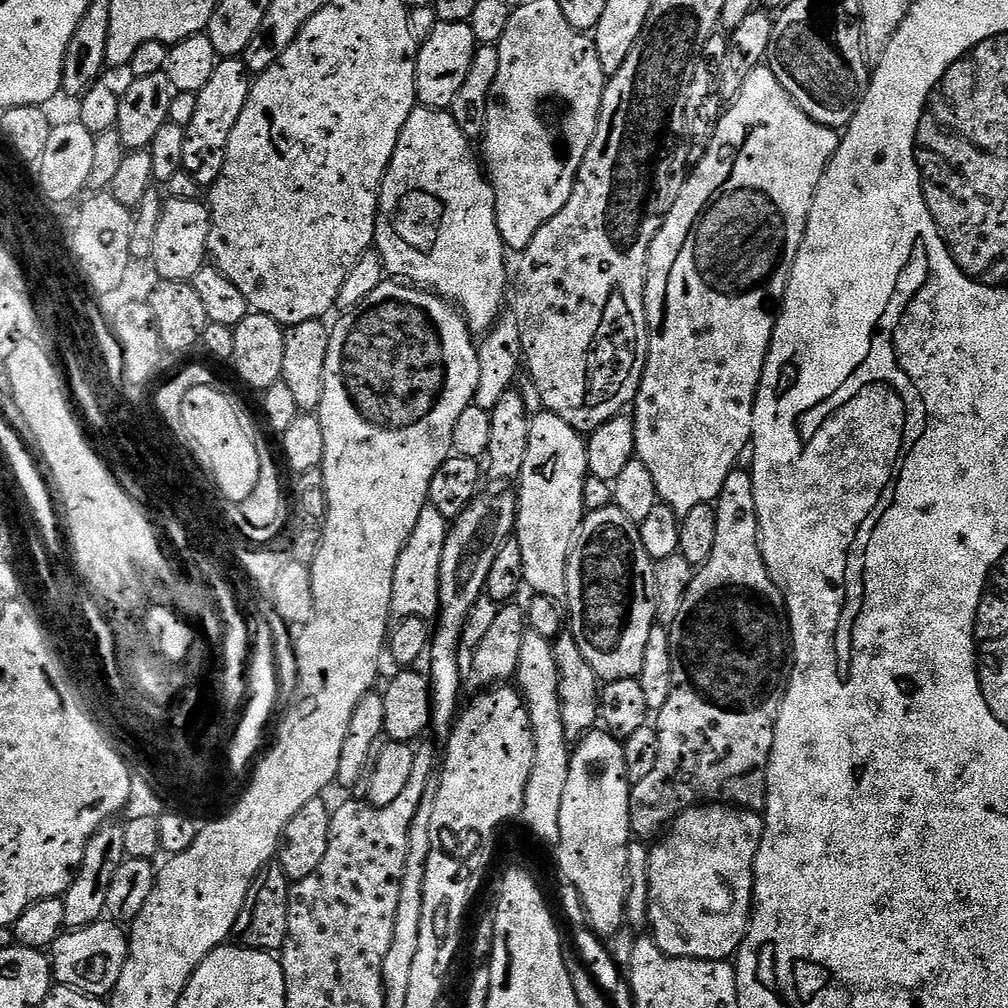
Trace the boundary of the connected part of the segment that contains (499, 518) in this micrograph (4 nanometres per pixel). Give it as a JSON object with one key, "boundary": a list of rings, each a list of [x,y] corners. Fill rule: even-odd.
{"boundary":[[[492,492],[481,494],[455,522],[449,527],[448,537],[444,543],[442,552],[442,570],[440,571],[440,610],[438,621],[440,625],[435,625],[430,636],[430,659],[427,661],[427,671],[430,673],[430,687],[432,690],[432,719],[430,721],[431,731],[437,732],[441,738],[451,735],[453,725],[456,723],[458,713],[461,711],[460,704],[460,684],[462,688],[462,668],[460,672],[460,652],[462,653],[462,641],[464,639],[464,627],[468,621],[470,610],[480,597],[485,595],[488,579],[490,578],[490,566],[494,566],[494,558],[498,555],[498,550],[507,540],[513,539],[516,530],[516,505],[517,497],[508,492]]]}

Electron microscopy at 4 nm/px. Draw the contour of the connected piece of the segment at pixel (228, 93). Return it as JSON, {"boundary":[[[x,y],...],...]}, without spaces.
{"boundary":[[[224,58],[217,63],[210,82],[206,82],[206,86],[202,86],[202,90],[196,93],[194,118],[190,118],[188,127],[184,129],[186,150],[182,150],[182,162],[184,171],[200,184],[201,189],[211,189],[224,172],[230,134],[238,122],[238,114],[242,114],[242,106],[246,106],[252,81],[253,77],[243,59]]]}

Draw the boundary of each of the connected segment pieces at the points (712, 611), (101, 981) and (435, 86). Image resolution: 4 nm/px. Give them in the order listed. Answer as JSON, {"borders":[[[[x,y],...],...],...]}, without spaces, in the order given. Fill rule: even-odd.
{"borders":[[[[740,466],[733,468],[726,478],[726,483],[722,486],[722,494],[714,502],[718,518],[718,535],[714,537],[714,550],[708,561],[699,565],[698,571],[693,575],[690,586],[686,590],[686,598],[682,602],[682,610],[678,614],[675,624],[670,628],[672,689],[666,706],[662,706],[662,710],[654,720],[654,727],[658,734],[658,760],[654,765],[654,770],[642,782],[632,785],[632,797],[630,798],[632,834],[633,837],[644,842],[655,841],[687,808],[706,804],[723,804],[745,810],[760,810],[768,802],[768,767],[776,737],[776,723],[784,695],[794,676],[794,629],[788,624],[788,608],[784,604],[784,594],[773,580],[770,566],[765,562],[760,549],[760,523],[758,522],[758,502],[754,502],[754,482],[751,471],[744,469],[743,472],[742,468]]],[[[107,919],[85,928],[65,931],[50,949],[52,974],[57,985],[85,992],[97,998],[111,997],[128,961],[128,936],[125,929]]],[[[433,23],[432,33],[423,37],[416,54],[416,99],[425,108],[451,109],[454,98],[466,83],[478,47],[471,23]]]]}

